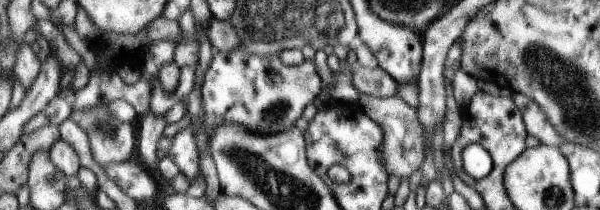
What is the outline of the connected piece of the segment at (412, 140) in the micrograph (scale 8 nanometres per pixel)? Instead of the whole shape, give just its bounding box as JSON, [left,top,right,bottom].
[356,93,425,179]

